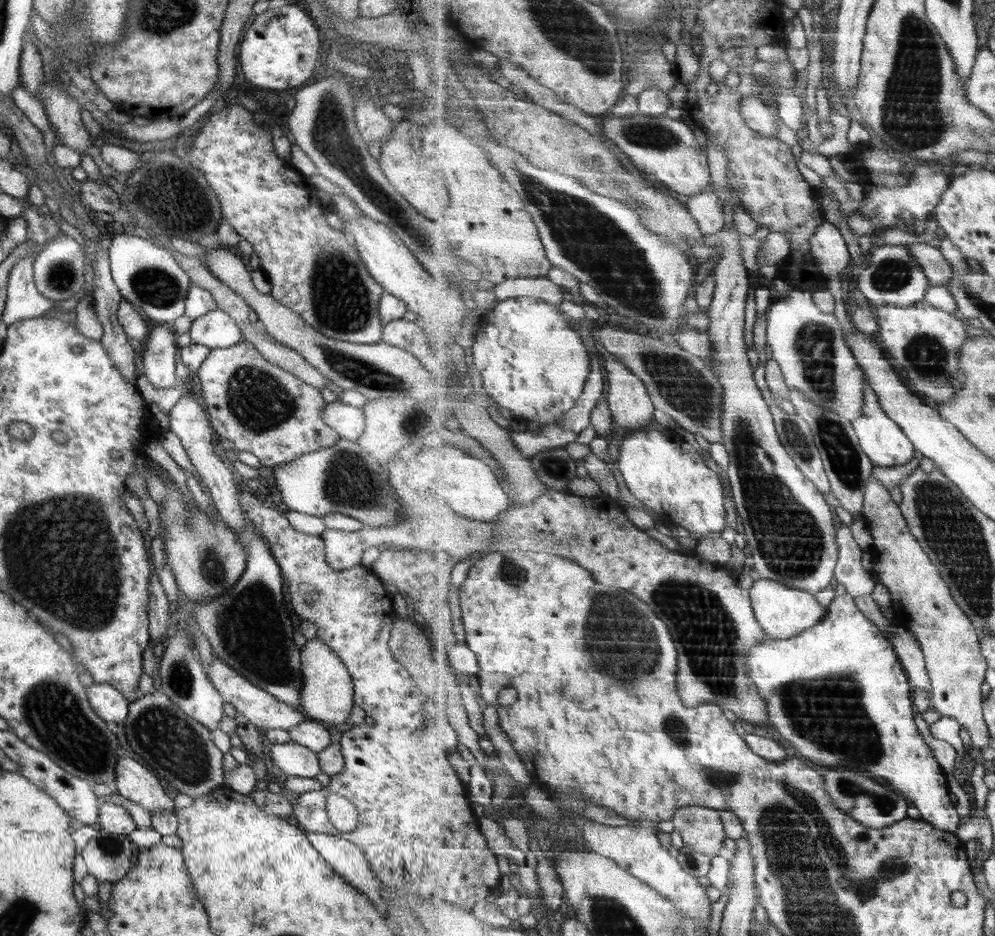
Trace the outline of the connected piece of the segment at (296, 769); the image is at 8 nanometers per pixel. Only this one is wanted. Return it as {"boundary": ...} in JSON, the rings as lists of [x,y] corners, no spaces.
{"boundary":[[[291,741],[283,744],[269,743],[270,763],[285,775],[314,778],[320,772],[316,753]]]}

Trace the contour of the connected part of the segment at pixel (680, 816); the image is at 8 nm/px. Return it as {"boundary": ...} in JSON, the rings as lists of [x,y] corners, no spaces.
{"boundary":[[[684,806],[673,817],[684,844],[715,858],[728,838],[721,813],[713,808]]]}

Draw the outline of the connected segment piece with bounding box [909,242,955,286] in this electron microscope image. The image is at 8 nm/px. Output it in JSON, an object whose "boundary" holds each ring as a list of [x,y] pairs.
{"boundary":[[[932,242],[913,244],[909,245],[909,250],[911,250],[913,257],[920,261],[921,268],[924,269],[931,285],[947,286],[953,278],[955,270],[939,246]]]}

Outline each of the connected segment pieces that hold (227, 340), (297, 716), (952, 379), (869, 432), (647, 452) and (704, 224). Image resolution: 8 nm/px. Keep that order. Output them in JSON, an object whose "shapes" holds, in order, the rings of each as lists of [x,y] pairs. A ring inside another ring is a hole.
{"shapes":[[[[213,310],[205,316],[191,322],[189,328],[191,343],[214,348],[229,348],[242,340],[241,331],[233,320],[221,310]]],[[[213,656],[211,663],[213,664],[209,664],[207,670],[205,670],[205,677],[209,679],[211,687],[217,691],[223,702],[231,704],[237,713],[245,716],[258,730],[264,732],[277,728],[288,732],[289,728],[301,724],[306,719],[296,707],[290,707],[288,704],[281,703],[267,692],[257,688],[257,686],[249,684],[243,676],[237,675],[237,672],[233,672],[225,662],[217,660],[215,656]]],[[[925,300],[908,307],[898,307],[897,305],[881,306],[877,310],[877,323],[880,325],[879,340],[888,358],[894,360],[905,376],[907,384],[925,401],[933,406],[941,406],[948,403],[960,391],[966,383],[964,369],[960,368],[960,352],[965,341],[971,337],[968,333],[970,326],[961,321],[958,314],[953,315],[943,310],[938,310]]],[[[868,380],[864,381],[865,406],[863,407],[863,416],[852,421],[852,425],[858,434],[860,445],[867,454],[867,457],[877,466],[899,466],[904,465],[915,456],[917,452],[913,441],[905,434],[900,424],[895,420],[891,420],[887,412],[881,406],[880,397],[872,389],[872,385]]],[[[636,429],[633,433],[625,435],[623,439],[618,439],[618,443],[619,470],[630,491],[648,508],[653,509],[662,519],[673,520],[683,529],[693,533],[698,532],[703,536],[725,530],[727,510],[725,510],[725,490],[722,480],[717,475],[717,470],[709,468],[708,462],[701,458],[697,448],[693,448],[679,436],[667,436],[654,429],[648,431]]],[[[702,193],[688,200],[688,210],[696,218],[704,236],[717,234],[725,226],[725,214],[717,198],[716,194]]]]}

